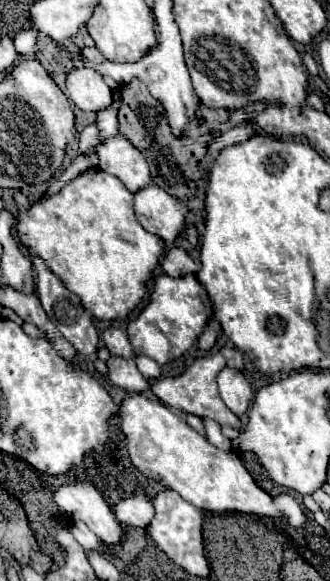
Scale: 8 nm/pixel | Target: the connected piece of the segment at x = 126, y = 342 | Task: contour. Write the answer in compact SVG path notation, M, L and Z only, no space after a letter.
M108 327L102 333L102 339L104 339L104 345L108 347L108 351L112 355L120 355L120 357L132 357L134 355L134 349L132 349L130 339L128 339L128 335L126 335L124 329Z

